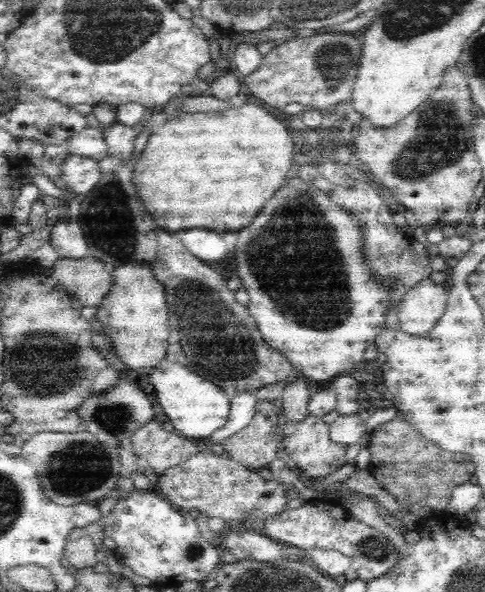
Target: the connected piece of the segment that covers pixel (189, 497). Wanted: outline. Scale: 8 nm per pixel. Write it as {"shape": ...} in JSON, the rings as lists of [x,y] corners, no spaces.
{"shape":[[[209,450],[199,451],[188,462],[182,462],[159,475],[158,483],[153,489],[170,500],[175,508],[196,510],[197,514],[204,514],[208,520],[218,518],[226,524],[256,521],[260,512],[266,518],[280,517],[288,510],[289,496],[292,494],[291,485],[273,477],[263,479],[256,471],[235,463],[225,452],[216,455]]]}

